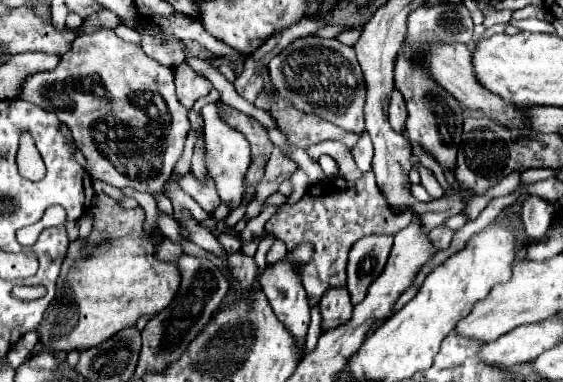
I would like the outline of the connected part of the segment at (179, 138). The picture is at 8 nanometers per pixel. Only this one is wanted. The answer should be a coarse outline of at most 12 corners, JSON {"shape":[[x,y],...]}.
{"shape":[[79,34],[17,98],[87,172],[165,192],[189,132],[173,68]]}

